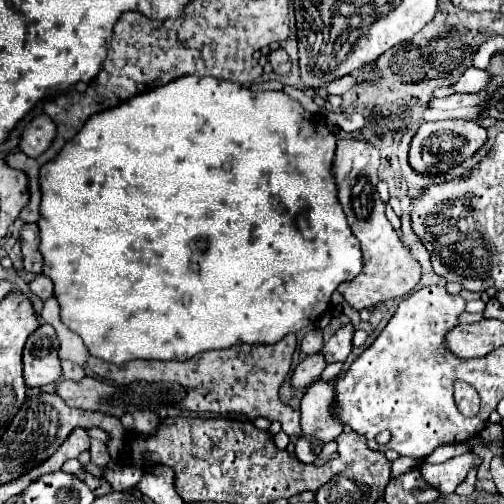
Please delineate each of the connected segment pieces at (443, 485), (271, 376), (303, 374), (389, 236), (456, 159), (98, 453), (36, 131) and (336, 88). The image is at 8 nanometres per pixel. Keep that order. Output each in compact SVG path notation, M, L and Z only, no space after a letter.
M468 451L464 455L458 455L458 457L452 457L440 465L422 465L422 477L432 485L436 487L440 493L448 495L448 493L454 493L454 489L466 479L466 475L472 471L472 469L480 469L482 465L482 459Z
M292 333L274 345L236 345L220 351L204 351L188 361L128 361L124 365L112 365L102 359L90 357L86 365L96 377L110 379L122 385L134 383L134 379L160 379L178 383L188 391L184 401L178 405L180 409L214 415L244 413L250 421L262 415L270 421L280 421L286 435L300 437L300 411L280 403L278 399L278 387L290 371L294 349L296 335Z
M318 351L318 353L306 357L306 359L296 367L296 371L294 371L294 375L292 375L292 385L294 385L294 387L300 387L300 389L306 389L308 383L312 383L314 379L318 379L318 377L322 375L324 367L326 367L326 359L324 359L322 351Z
M340 139L334 159L334 179L338 185L338 199L344 207L352 233L362 245L364 267L358 277L338 287L342 297L356 309L368 309L376 303L406 297L420 281L420 265L410 255L408 247L398 239L390 221L384 215L384 203L376 191L380 167L380 149L366 139Z
M450 119L450 121L434 121L434 123L422 123L412 137L408 163L410 167L420 175L444 175L450 169L462 165L466 159L474 157L478 149L488 141L486 129L480 127L476 121L464 121L464 119Z
M91 439L89 452L91 462L100 467L105 468L110 461L110 455L108 453L106 444L102 441L100 445L100 441Z
M42 113L42 115L34 117L22 129L22 137L20 137L20 145L18 147L28 157L38 157L50 147L54 135L56 135L56 125L52 123L52 119L48 115Z
M346 75L346 77L340 77L340 79L336 79L336 81L332 81L330 85L328 85L328 93L334 93L334 95L344 95L352 85L356 83L356 79L354 77L350 77L350 75Z

